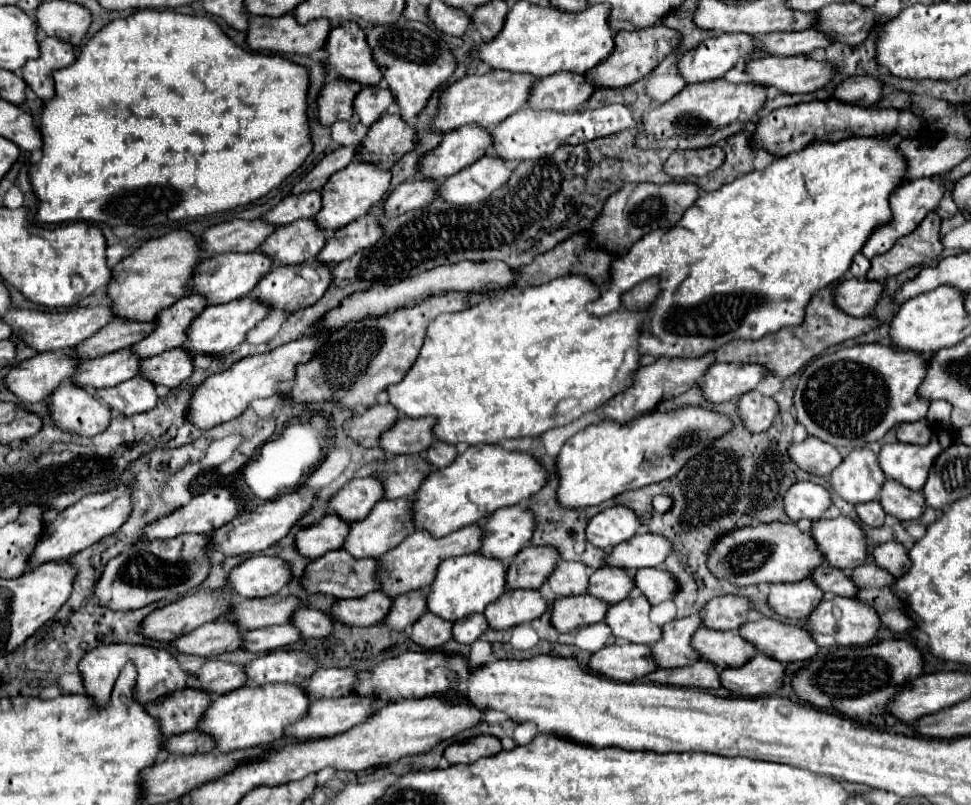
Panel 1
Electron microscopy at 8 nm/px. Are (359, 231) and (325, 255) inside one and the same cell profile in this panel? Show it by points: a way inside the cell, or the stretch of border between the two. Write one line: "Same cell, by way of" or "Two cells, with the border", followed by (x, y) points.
Same cell, by way of (359, 239)

